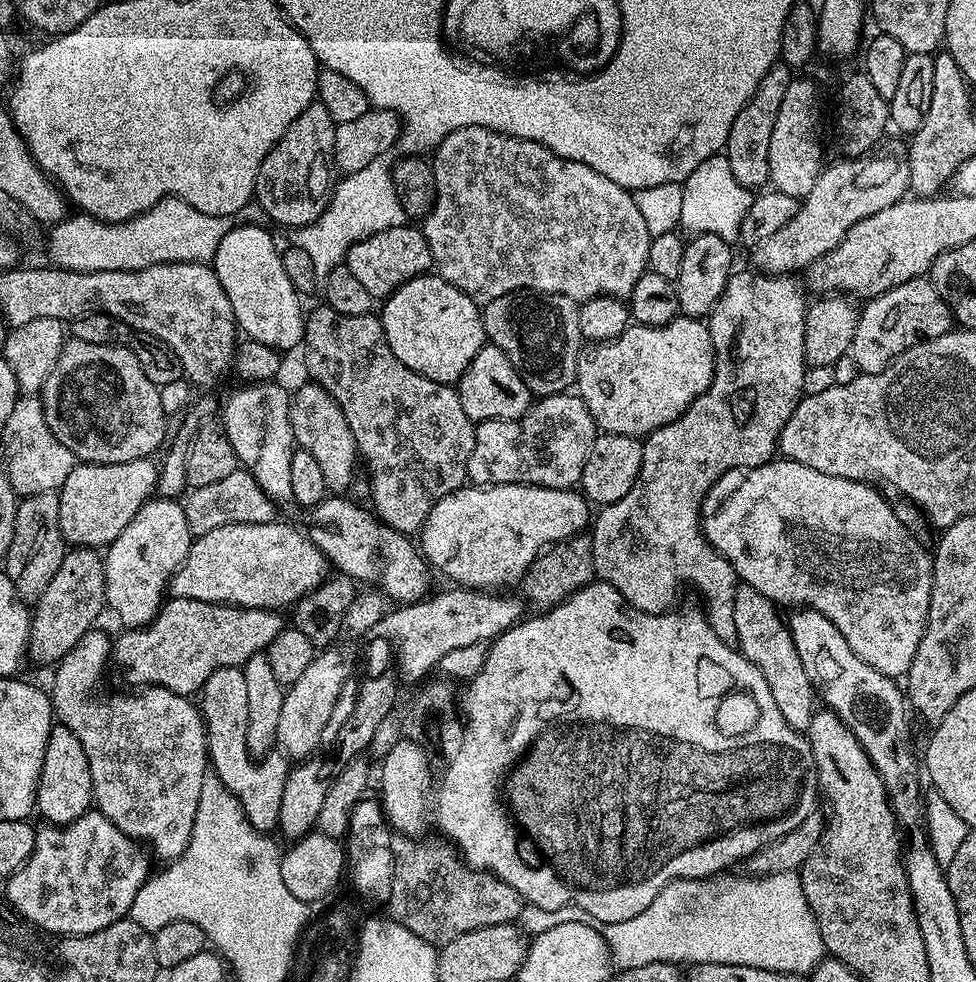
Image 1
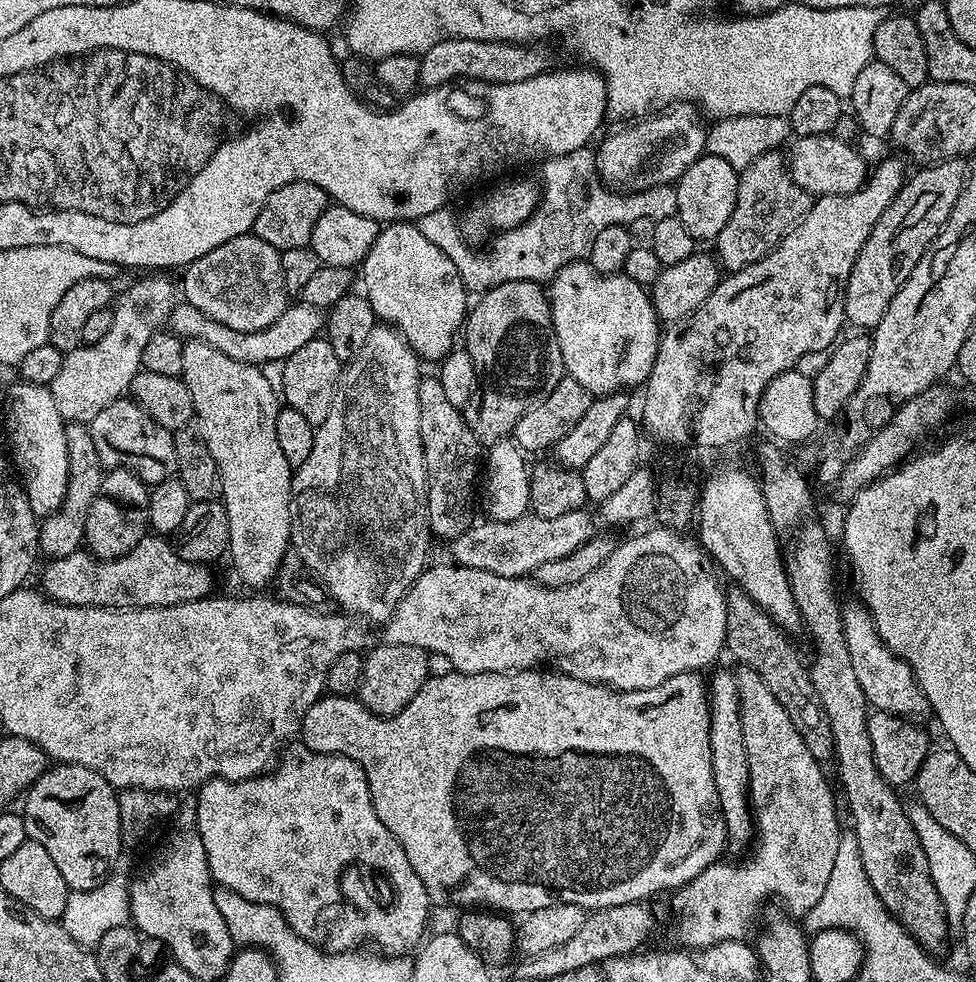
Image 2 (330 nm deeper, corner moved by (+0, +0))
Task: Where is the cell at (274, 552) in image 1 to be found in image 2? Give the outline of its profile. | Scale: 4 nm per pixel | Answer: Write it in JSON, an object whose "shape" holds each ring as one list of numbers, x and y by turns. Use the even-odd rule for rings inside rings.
{"shape":[[149,534,142,538,142,542,138,542,138,546,134,546,134,550,113,560,102,560,87,550,75,552,66,558,48,560,44,568,42,591,51,600,87,608,165,608,182,602,203,600,205,596,213,595,213,569,206,564,186,562,186,558,179,556,175,547,164,540,167,539,163,535]]}

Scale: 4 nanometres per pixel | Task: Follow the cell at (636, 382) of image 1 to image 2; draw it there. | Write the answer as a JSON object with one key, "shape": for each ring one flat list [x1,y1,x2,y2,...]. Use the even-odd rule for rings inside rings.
{"shape":[[581,259,561,269,546,291,567,375,582,382,593,397,606,396,621,386,639,389,647,381,660,345,662,321,645,285,623,274,604,276]]}

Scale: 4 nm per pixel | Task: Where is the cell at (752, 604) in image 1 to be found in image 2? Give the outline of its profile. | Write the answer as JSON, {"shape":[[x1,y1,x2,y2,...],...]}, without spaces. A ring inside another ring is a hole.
{"shape":[[743,666,737,667,735,673,740,699,742,738,746,742,746,754,750,762,750,795,756,825,756,853,746,857,741,864,714,863,702,870,698,878,671,893,672,908,680,915,676,920,676,936,688,950,709,948,727,940,744,940,767,896,777,896,793,912,789,912,793,917,801,918,808,911,811,913,818,898,826,894,830,870,834,870,834,858,838,858,841,826,835,818,836,796,824,777,825,769,816,761,814,754,806,750,802,734,798,734,798,730,794,730,794,722,790,722,790,714,782,710,782,702,778,702,778,698,770,694,770,686,766,686,759,674]]}

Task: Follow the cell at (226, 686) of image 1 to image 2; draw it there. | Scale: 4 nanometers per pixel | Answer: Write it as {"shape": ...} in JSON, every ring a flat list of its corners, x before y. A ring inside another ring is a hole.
{"shape":[[292,742,283,749,278,763,267,774,261,774,249,780,221,780,219,778,207,780,205,784,200,785,194,799,196,802,196,829,202,838,202,846,206,846,208,865,213,881,221,888,234,890,234,894,242,894,242,898,246,898,250,902,274,906,279,912,283,912,286,922,301,938,310,942,321,952,350,952,359,949,363,940,373,940,378,947,385,948,383,951,389,957,403,957,405,954,411,953,425,939,424,927,428,924,428,911,433,911,434,905,428,896,426,886,422,886,422,878,418,878,418,874,414,874,414,866,410,866,410,858,406,858,406,850,402,850,398,838,394,838,394,834,390,830,386,830,386,826,382,826,382,818,378,818,378,814,374,810,374,802,370,798,370,786,366,782,366,774,358,761,330,752,315,752,306,747,303,742],[355,864,363,866,365,869,377,868,392,883,396,897,393,898,392,905,385,912,374,912,375,910,363,912,344,898,340,889,340,876,345,868]]}

